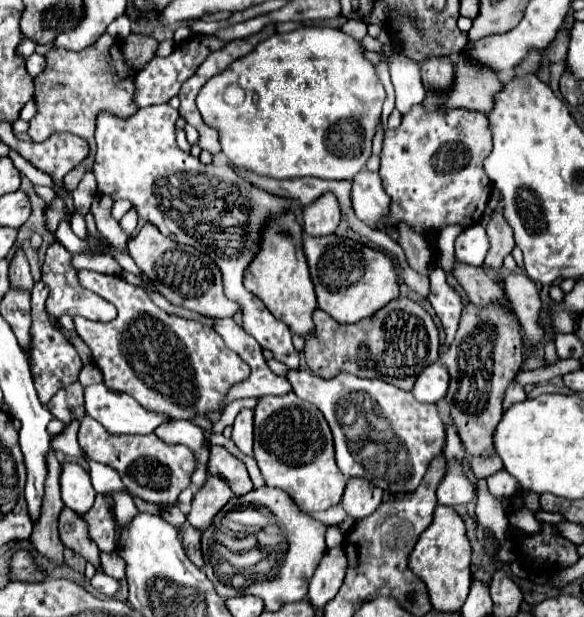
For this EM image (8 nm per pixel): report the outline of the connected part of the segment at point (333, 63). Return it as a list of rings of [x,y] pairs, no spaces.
[[[301,26],[289,34],[269,36],[253,52],[213,76],[197,96],[205,124],[217,130],[223,154],[233,166],[273,178],[315,176],[329,180],[353,180],[365,168],[383,102],[385,88],[375,66],[365,58],[361,42],[329,26]]]

